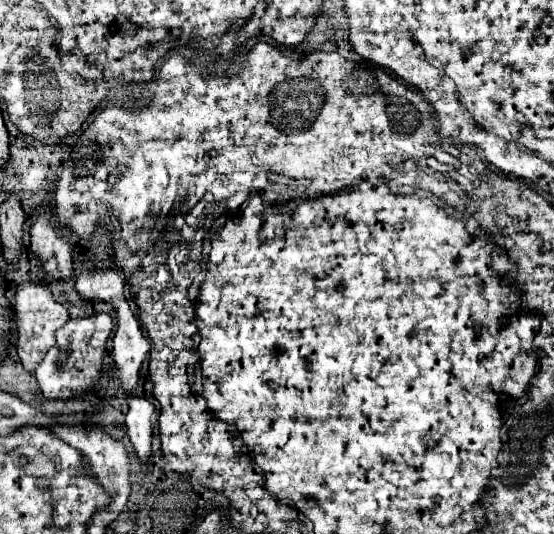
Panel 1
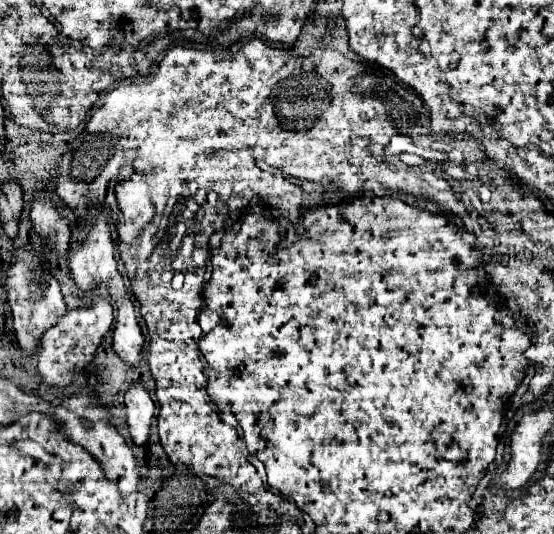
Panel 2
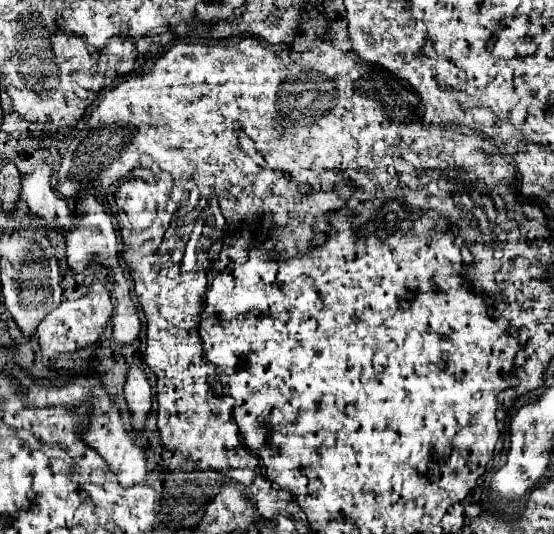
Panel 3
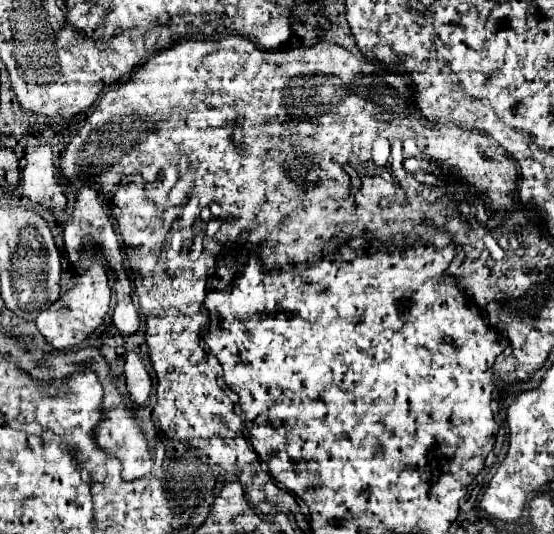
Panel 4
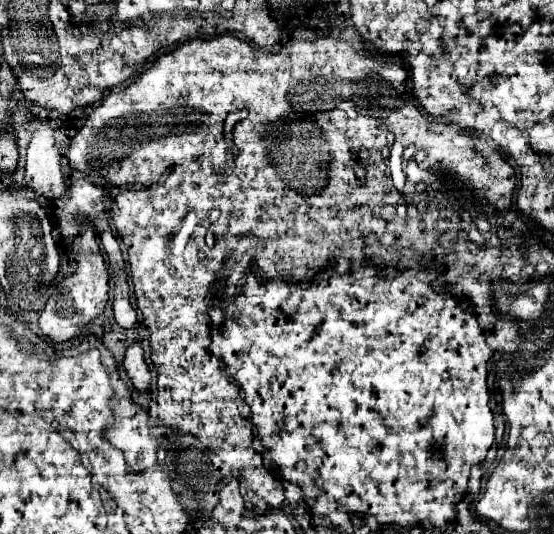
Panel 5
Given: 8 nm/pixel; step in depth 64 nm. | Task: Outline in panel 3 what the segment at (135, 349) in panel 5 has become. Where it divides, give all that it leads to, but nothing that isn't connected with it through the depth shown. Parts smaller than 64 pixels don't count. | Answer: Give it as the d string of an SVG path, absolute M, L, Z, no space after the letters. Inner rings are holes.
M130 364L128 376L126 376L126 386L124 386L124 396L126 396L130 412L134 414L132 416L132 428L144 430L146 414L150 412L152 390L150 390L148 378L146 378L140 364Z

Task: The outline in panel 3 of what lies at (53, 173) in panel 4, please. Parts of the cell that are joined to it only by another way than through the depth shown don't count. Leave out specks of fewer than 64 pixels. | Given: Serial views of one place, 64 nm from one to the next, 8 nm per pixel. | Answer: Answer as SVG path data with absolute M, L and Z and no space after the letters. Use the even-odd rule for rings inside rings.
M46 162L32 164L32 172L22 180L22 200L26 200L32 214L42 216L60 232L66 232L70 222L70 210L64 198L58 196L58 190L52 186L52 168Z

